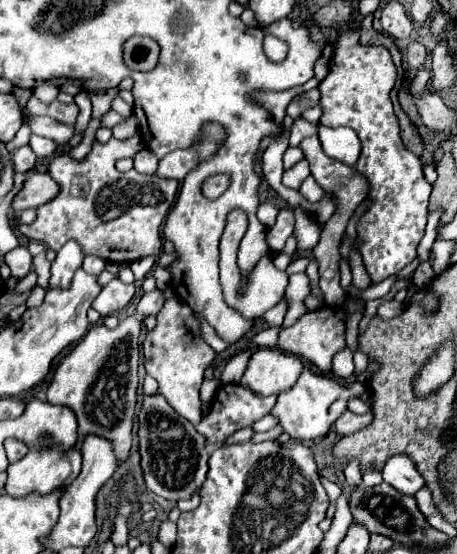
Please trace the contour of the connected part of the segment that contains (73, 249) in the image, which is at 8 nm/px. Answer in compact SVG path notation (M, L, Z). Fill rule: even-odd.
M73 240L67 242L59 252L55 262L51 264L51 278L49 278L49 290L51 288L69 288L75 270L81 266L85 254L81 252L81 246Z

